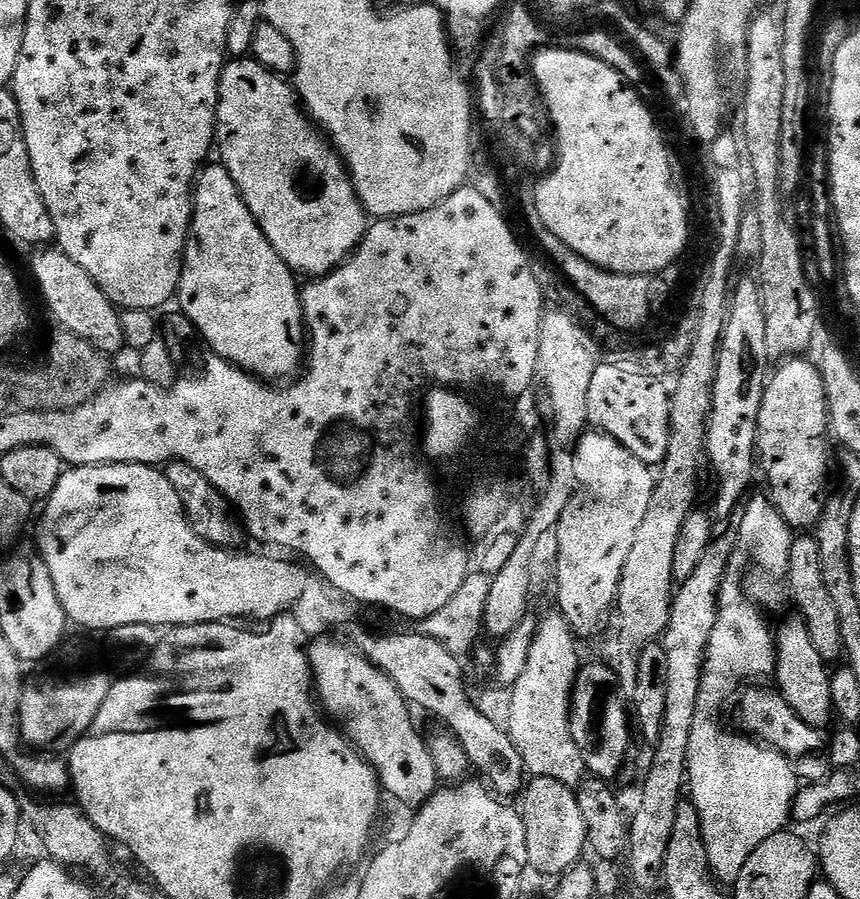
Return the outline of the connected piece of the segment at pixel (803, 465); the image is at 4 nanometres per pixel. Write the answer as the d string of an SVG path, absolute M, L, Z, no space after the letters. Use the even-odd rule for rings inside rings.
M808 358L785 359L781 363L784 365L771 373L764 386L756 427L758 460L768 479L766 495L793 530L815 529L830 495L827 392L819 367L804 359Z

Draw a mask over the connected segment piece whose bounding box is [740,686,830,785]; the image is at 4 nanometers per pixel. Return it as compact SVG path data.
M752 686L749 692L744 692L740 696L740 724L745 733L749 737L755 738L757 741L763 742L781 752L783 756L788 757L792 761L792 768L796 771L797 777L805 785L820 784L822 781L828 779L830 775L830 765L827 755L820 754L816 756L816 751L821 751L822 740L820 744L821 733L817 729L806 726L806 722L802 722L802 718L798 718L798 714L794 714L794 710L790 710L790 706L784 699L781 698L779 691L771 690L767 692L766 689L760 688L764 686Z

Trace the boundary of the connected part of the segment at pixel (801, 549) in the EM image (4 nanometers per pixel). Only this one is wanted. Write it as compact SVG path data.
M800 534L793 539L788 555L788 575L786 588L792 591L792 600L796 603L799 619L804 621L806 634L810 634L810 642L814 642L814 650L822 654L826 662L840 660L844 655L842 634L838 627L838 614L828 597L826 586L822 583L822 565L818 555L818 542L815 535Z

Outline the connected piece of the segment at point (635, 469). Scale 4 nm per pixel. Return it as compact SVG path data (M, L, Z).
M599 430L585 431L576 441L572 452L574 474L577 487L569 500L569 505L562 511L558 530L558 556L554 571L556 580L556 600L561 616L568 620L573 633L577 637L592 636L604 624L608 611L613 611L616 602L616 591L620 585L620 575L624 569L626 558L630 554L630 546L634 546L634 534L646 514L646 506L650 506L652 491L656 489L654 472L644 464L626 446L622 446L613 438L605 436Z

